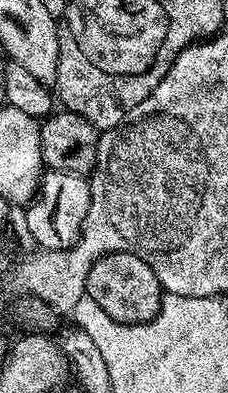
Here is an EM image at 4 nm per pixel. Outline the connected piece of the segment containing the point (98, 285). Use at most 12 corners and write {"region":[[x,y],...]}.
{"region":[[108,253],[86,295],[115,323],[158,315],[163,289],[138,255]]}

